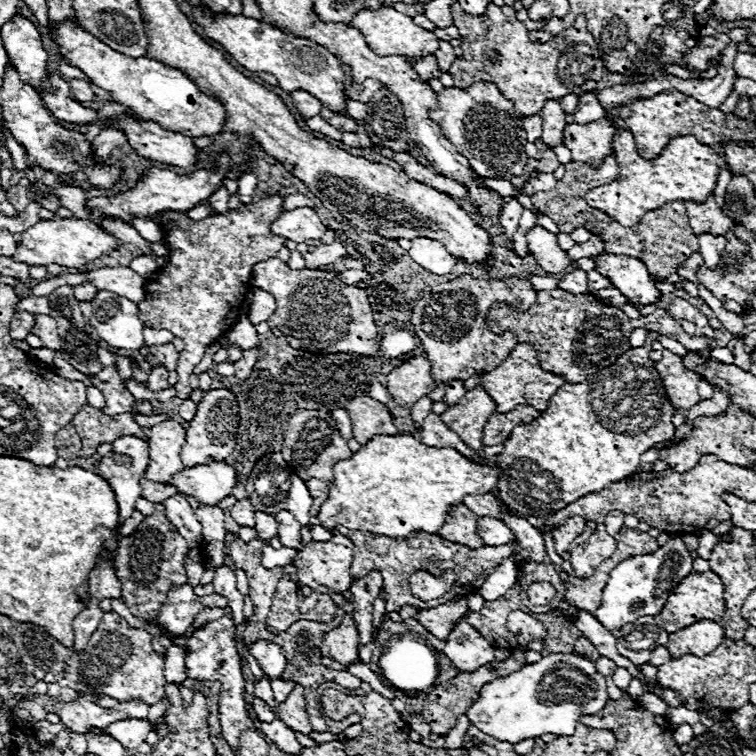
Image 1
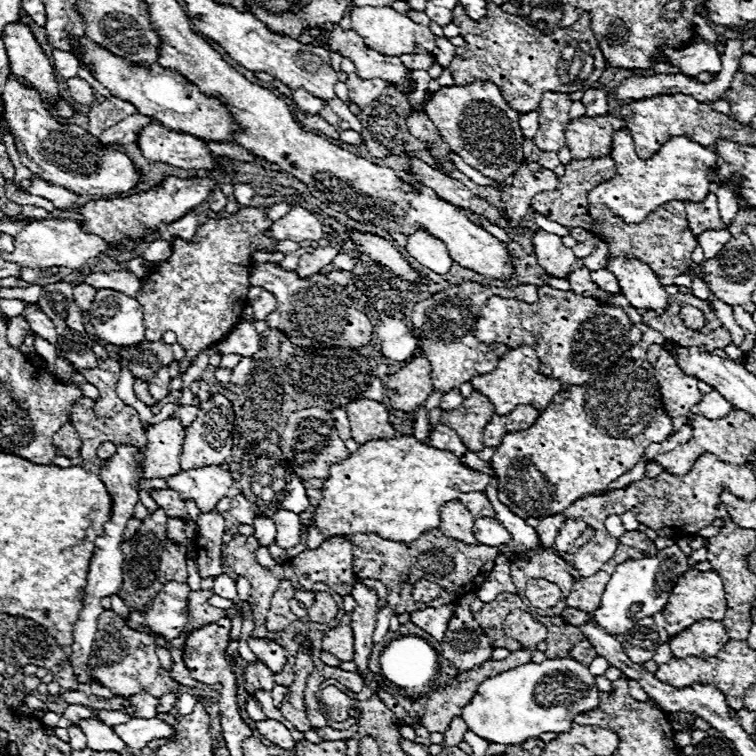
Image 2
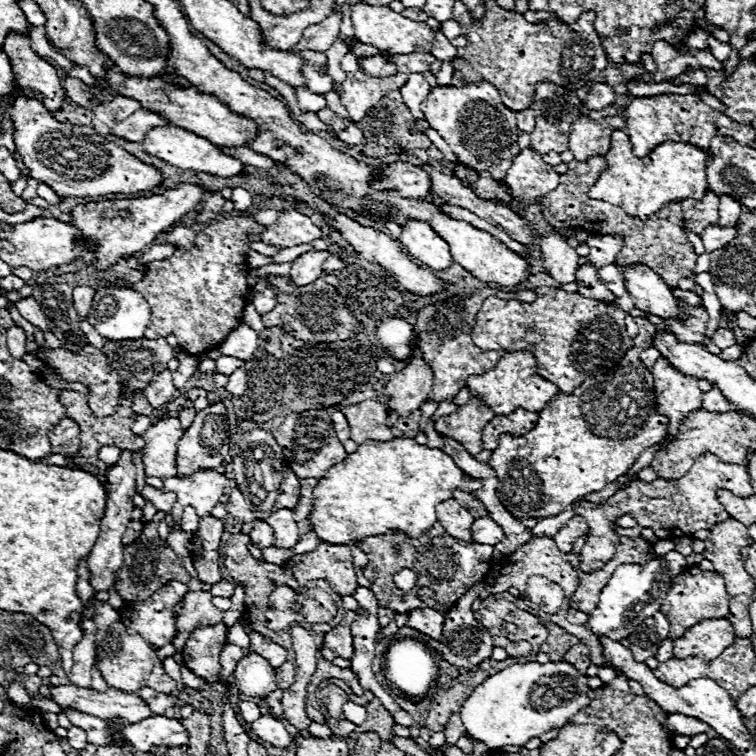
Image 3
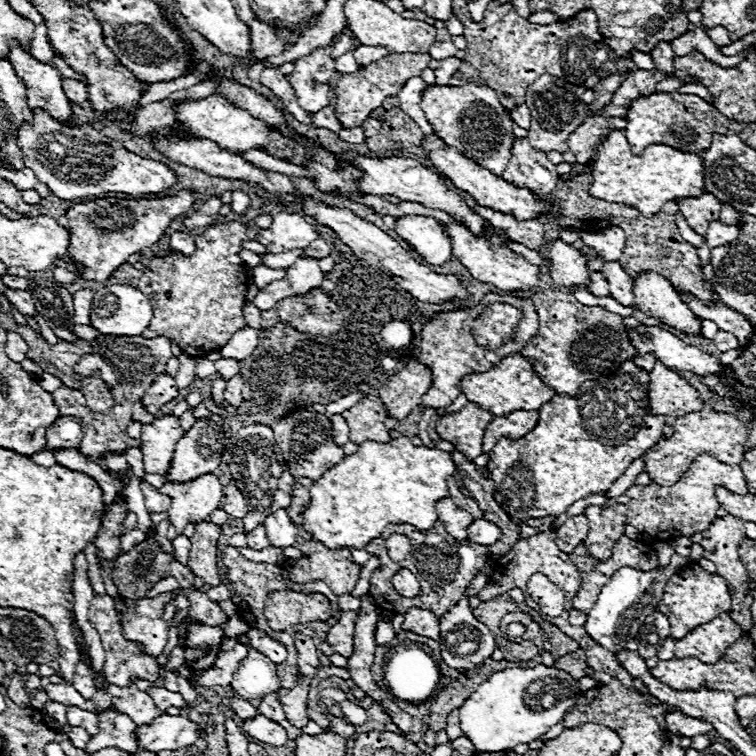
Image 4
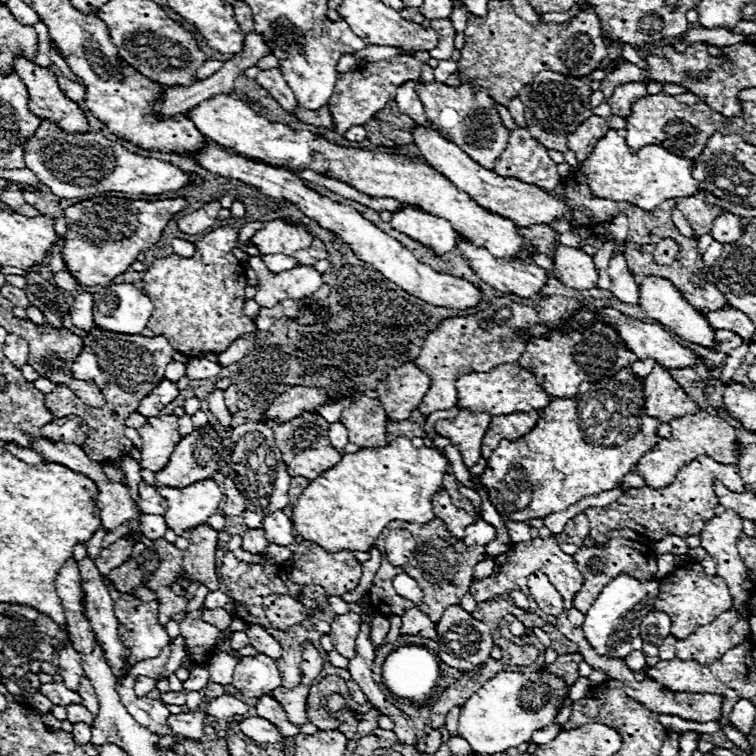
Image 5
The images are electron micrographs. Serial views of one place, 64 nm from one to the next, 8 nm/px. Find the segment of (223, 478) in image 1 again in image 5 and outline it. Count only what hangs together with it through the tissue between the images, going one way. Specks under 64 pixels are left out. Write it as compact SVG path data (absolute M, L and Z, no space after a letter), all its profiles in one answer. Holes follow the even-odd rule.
M198 480L184 488L156 488L168 500L168 510L164 514L166 526L172 528L178 536L186 528L204 524L212 514L216 514L220 500L224 498L222 488L212 480Z

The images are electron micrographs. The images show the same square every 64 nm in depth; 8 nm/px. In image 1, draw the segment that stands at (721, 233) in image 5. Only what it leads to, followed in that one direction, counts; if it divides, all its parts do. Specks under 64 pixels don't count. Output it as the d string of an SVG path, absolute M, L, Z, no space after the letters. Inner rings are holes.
M698 234L698 246L700 246L700 254L704 258L704 264L710 266L712 270L718 268L720 260L722 260L722 252L724 252L724 236L712 236L712 234Z

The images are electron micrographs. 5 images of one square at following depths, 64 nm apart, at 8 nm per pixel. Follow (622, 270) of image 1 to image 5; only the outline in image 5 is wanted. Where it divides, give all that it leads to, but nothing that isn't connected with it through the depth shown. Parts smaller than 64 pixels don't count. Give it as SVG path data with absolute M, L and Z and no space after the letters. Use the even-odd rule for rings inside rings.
M646 276L644 282L642 282L640 288L638 288L638 294L640 294L638 306L640 306L650 318L656 318L662 326L670 328L670 332L678 334L682 340L688 340L688 342L694 342L694 344L700 344L700 346L716 346L716 342L714 342L714 330L710 328L708 320L706 320L702 314L698 314L698 312L684 300L684 296L682 296L666 278Z

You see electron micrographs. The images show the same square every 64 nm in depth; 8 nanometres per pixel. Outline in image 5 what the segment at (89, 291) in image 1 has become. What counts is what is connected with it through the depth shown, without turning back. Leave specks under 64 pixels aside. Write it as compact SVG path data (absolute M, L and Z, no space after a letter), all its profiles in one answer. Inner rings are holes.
M80 292L80 294L74 298L72 308L70 308L70 316L72 316L72 324L74 324L76 328L90 330L90 328L94 326L92 306L94 306L94 300L92 300L92 294L90 294L90 292Z

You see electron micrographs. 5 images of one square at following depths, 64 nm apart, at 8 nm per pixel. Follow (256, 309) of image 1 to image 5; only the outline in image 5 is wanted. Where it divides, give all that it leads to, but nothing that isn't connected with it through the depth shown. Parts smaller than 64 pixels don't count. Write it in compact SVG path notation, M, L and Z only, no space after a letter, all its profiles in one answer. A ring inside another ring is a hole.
M250 256L246 262L248 268L252 268L258 274L258 286L256 286L256 302L262 308L272 308L280 300L302 300L314 294L322 286L322 274L314 270L314 266L298 264L296 268L270 274L264 266L264 262L258 256Z

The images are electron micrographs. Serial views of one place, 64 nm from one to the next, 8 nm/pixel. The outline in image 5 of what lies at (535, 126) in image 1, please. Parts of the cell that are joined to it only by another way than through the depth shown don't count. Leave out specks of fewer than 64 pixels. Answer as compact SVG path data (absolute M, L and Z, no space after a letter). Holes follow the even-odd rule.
M514 98L514 100L510 102L508 110L510 110L510 114L512 114L512 118L514 118L516 124L526 126L526 118L524 118L524 104L522 104L518 98Z

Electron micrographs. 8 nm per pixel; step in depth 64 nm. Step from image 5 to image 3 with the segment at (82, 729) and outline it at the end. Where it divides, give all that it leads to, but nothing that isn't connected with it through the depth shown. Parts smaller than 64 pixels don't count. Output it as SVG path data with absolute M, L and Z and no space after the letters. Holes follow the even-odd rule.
M70 726L70 728L68 728L68 742L70 742L70 746L76 748L76 750L82 750L82 748L88 744L84 730L78 728L78 726Z

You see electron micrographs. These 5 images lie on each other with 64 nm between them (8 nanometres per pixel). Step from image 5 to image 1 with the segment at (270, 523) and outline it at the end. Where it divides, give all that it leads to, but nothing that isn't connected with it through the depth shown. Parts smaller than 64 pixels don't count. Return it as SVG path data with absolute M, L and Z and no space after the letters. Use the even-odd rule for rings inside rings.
M286 510L278 512L276 514L278 518L278 536L282 540L282 546L288 546L288 548L300 548L302 544L302 534L300 534L300 522Z

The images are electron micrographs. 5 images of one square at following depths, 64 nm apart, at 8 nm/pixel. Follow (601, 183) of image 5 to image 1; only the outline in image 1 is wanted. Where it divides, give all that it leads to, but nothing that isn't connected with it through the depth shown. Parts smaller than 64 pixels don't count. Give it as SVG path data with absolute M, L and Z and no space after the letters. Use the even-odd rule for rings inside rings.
M620 130L612 142L616 162L620 166L620 176L612 184L604 184L586 194L586 202L622 226L634 226L642 220L648 210L662 208L672 200L704 202L716 188L720 172L720 156L706 144L700 144L694 136L674 138L664 152L654 160L644 160L634 144L634 136L628 130Z

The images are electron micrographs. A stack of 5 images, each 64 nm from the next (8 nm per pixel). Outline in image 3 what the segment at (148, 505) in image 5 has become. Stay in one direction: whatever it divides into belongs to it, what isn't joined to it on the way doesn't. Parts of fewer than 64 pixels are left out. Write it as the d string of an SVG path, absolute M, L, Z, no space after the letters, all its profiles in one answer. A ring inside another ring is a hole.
M144 486L144 498L150 500L156 510L162 510L166 514L170 514L172 510L172 504L176 502L176 494L170 494L170 492L162 492L162 490L156 490L152 486Z

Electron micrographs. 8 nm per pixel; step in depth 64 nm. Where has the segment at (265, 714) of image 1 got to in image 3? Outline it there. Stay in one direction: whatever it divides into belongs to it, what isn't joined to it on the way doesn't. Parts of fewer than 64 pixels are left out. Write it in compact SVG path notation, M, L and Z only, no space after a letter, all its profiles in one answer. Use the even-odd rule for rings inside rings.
M240 702L238 704L238 708L240 708L240 716L246 720L246 722L254 722L254 720L258 720L262 714L260 714L260 708L258 708L258 704L254 704L254 702Z

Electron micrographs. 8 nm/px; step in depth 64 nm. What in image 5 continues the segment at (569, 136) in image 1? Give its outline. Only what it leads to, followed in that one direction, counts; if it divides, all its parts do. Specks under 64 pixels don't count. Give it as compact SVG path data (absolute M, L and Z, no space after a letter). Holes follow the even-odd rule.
M590 116L586 122L582 122L582 126L578 126L574 134L570 134L568 148L576 154L578 162L582 162L592 154L594 144L604 138L608 130L616 128L626 128L626 120L620 116Z

